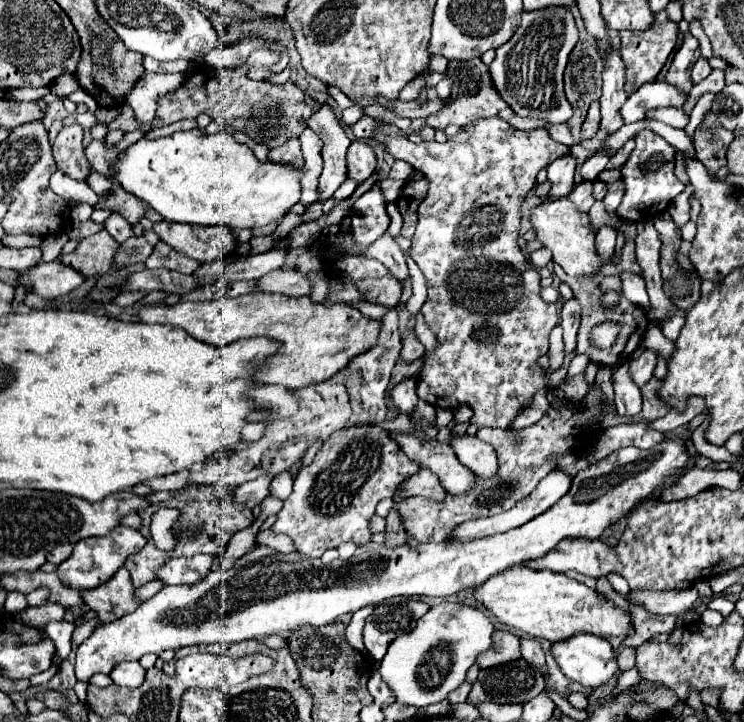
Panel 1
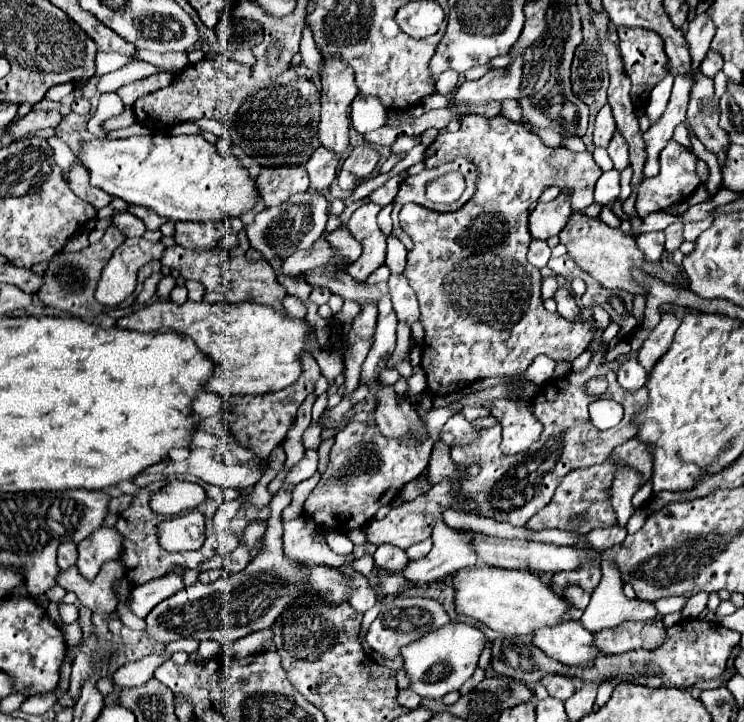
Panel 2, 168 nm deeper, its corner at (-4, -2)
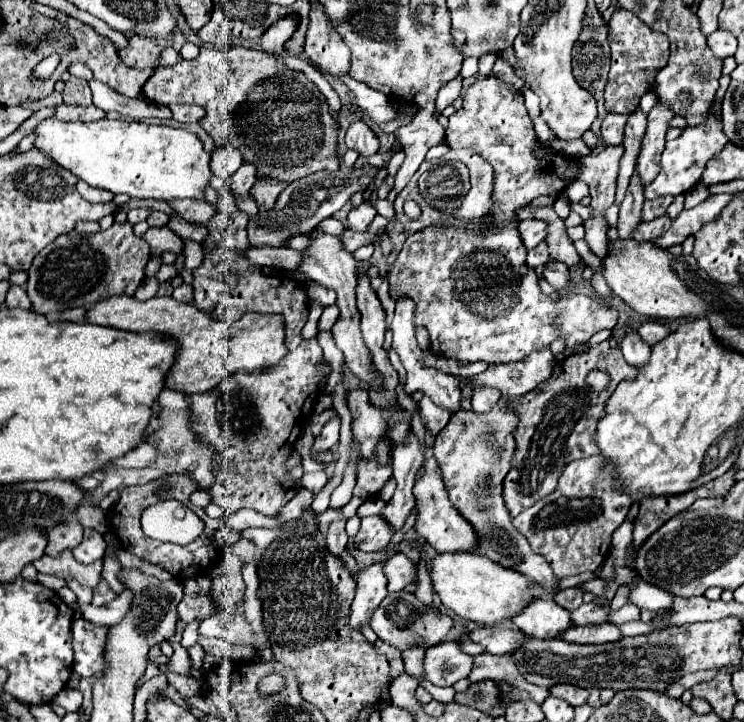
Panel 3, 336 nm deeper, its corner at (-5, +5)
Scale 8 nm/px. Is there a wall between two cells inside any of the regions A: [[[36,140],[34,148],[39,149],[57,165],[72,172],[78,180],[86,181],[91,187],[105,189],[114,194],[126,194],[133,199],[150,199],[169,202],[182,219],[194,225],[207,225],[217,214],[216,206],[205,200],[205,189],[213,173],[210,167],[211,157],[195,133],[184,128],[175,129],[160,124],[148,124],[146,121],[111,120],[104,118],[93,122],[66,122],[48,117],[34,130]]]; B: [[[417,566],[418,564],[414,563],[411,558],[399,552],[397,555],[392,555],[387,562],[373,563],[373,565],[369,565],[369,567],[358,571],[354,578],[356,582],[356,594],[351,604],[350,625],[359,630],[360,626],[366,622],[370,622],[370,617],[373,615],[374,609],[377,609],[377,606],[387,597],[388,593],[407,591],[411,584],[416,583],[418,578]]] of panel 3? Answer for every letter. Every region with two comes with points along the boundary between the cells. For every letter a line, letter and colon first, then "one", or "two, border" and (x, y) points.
A: two, border (203, 201), (196, 199), (174, 199), (169, 202)
B: two, border (385, 561), (383, 572), (387, 578), (388, 592)

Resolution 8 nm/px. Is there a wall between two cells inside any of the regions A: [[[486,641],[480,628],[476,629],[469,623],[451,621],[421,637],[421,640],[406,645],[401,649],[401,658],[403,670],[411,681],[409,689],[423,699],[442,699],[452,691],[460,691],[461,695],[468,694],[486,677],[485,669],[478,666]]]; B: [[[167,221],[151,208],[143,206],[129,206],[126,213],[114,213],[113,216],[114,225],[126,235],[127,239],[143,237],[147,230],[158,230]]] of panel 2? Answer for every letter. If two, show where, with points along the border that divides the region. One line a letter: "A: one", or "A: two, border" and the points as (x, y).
A: two, border (478, 666), (468, 678), (460, 690)
B: two, border (126, 211), (136, 215), (147, 229)

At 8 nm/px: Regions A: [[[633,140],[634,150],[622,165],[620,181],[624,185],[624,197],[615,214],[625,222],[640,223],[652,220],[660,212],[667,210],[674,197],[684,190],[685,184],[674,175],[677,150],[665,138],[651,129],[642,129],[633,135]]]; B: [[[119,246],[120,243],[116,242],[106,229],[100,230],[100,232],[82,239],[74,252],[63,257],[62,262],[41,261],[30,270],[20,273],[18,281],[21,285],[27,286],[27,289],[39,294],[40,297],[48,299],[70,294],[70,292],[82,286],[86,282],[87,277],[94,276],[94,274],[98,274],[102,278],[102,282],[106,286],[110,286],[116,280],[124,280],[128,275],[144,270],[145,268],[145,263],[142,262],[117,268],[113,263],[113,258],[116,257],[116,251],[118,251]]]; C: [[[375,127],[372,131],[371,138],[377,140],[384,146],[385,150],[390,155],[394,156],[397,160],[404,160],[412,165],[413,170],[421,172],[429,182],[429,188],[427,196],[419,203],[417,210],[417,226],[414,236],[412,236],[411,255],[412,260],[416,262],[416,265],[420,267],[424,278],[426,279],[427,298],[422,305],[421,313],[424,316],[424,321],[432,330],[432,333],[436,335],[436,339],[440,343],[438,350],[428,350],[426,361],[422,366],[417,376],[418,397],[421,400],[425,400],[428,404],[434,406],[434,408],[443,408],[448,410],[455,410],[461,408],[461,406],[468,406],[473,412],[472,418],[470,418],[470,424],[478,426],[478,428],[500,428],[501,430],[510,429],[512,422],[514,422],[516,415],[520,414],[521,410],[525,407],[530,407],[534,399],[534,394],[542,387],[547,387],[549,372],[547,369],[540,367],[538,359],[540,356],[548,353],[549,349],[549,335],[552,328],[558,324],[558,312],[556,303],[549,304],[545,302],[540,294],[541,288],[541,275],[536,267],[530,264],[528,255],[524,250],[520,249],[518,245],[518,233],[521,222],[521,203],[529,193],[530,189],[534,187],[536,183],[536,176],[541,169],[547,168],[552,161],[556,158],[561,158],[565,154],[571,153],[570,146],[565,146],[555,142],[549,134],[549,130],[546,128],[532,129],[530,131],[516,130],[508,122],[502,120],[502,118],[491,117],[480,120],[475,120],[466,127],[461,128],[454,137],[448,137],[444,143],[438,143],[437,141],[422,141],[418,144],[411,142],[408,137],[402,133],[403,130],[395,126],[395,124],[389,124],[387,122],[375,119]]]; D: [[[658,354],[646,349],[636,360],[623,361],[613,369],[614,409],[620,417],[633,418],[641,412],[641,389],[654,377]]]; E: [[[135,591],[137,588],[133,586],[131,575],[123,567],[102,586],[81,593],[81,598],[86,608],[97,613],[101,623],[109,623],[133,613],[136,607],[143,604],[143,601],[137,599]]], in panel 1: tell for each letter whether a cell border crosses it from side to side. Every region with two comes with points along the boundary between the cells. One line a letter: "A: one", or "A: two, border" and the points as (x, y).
A: one
B: two, border (63, 261), (64, 264), (70, 268), (75, 268), (86, 277)
C: one
D: two, border (629, 361), (627, 371), (630, 374), (631, 380), (640, 389)
E: one

